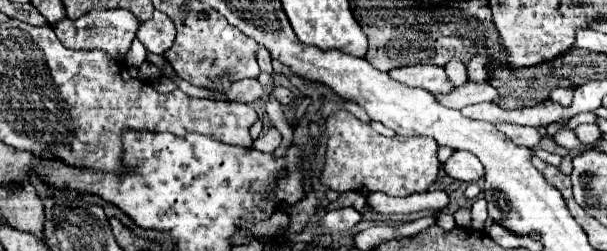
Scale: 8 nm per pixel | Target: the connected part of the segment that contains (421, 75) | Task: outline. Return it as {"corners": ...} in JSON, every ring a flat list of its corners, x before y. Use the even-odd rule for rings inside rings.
{"corners":[[410,65,410,67,398,67,388,73,392,79,408,85,408,87,420,87,430,93,452,93,454,85,444,73,444,67,438,65]]}

